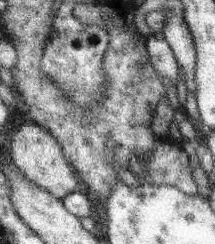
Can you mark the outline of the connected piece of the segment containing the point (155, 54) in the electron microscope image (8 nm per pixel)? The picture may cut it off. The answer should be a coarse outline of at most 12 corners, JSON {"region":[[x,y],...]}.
{"region":[[154,35],[147,47],[154,72],[176,88],[180,67],[167,41]]}

